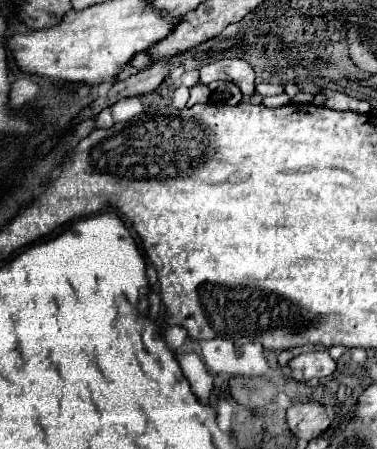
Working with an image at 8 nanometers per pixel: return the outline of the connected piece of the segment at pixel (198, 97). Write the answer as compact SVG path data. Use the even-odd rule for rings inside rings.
M197 83L193 89L191 89L191 97L187 101L187 107L193 107L197 103L211 103L211 99L215 99L215 87L211 85L203 85L203 83Z

